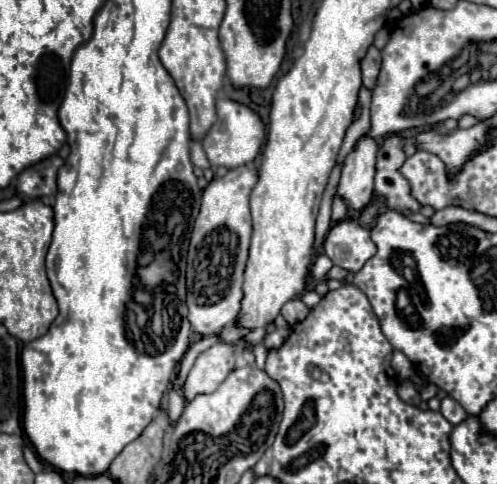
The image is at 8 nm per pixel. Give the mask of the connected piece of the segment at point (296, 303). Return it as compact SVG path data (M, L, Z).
M293 298L289 300L283 308L281 308L281 316L289 322L289 324L297 324L301 320L305 320L309 314L309 308L303 304L301 298Z

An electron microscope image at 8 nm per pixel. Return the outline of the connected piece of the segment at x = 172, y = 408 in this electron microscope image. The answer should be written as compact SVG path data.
M169 384L169 392L167 392L167 412L169 412L171 422L177 422L177 420L179 420L183 408L185 408L185 398L183 398L183 394L177 392L177 390L173 390L171 384Z

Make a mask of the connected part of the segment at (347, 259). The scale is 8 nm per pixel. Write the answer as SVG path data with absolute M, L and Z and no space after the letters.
M353 220L335 224L329 230L323 248L335 266L341 266L351 274L361 270L361 266L365 266L365 262L377 252L369 230Z

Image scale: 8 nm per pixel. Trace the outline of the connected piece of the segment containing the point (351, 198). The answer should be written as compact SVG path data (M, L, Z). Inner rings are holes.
M359 138L353 152L345 158L337 196L355 212L361 212L373 200L377 142L373 138Z

